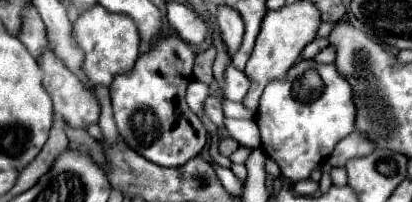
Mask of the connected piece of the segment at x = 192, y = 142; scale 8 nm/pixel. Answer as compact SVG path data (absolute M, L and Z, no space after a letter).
M168 35L168 37L162 37L162 41L158 41L158 45L154 45L154 49L150 49L150 53L142 53L130 73L118 75L114 79L114 83L110 85L114 119L116 119L120 137L124 141L128 141L132 145L132 149L138 149L138 153L142 153L142 157L163 167L181 167L190 157L200 155L200 151L204 149L206 139L208 139L206 127L190 111L190 107L184 99L186 85L190 83L190 79L194 79L192 77L194 57L196 55L186 45L186 41L182 41L176 35Z

